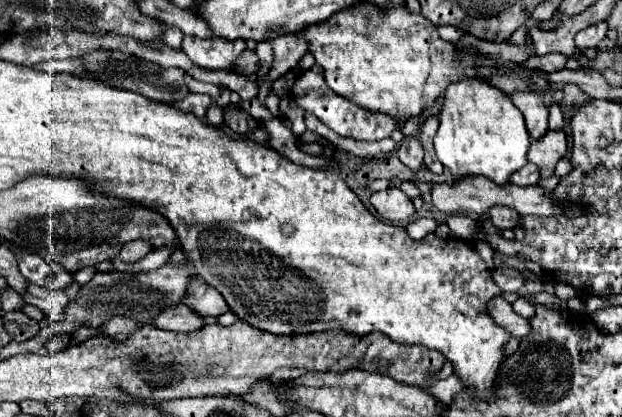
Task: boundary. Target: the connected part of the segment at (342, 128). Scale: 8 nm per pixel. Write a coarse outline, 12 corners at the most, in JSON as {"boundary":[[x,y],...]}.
{"boundary":[[312,67],[292,85],[298,107],[342,137],[380,141],[400,123],[340,97]]}

